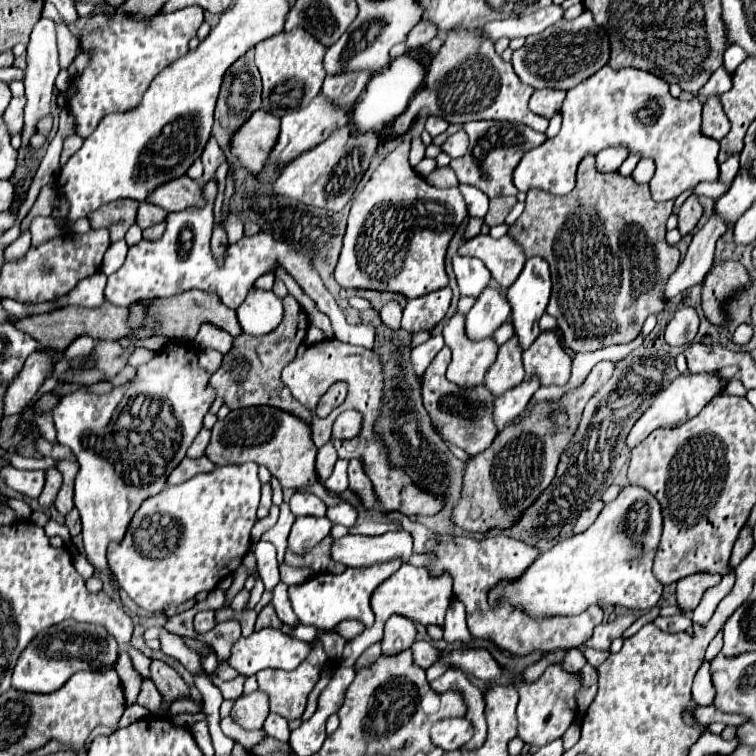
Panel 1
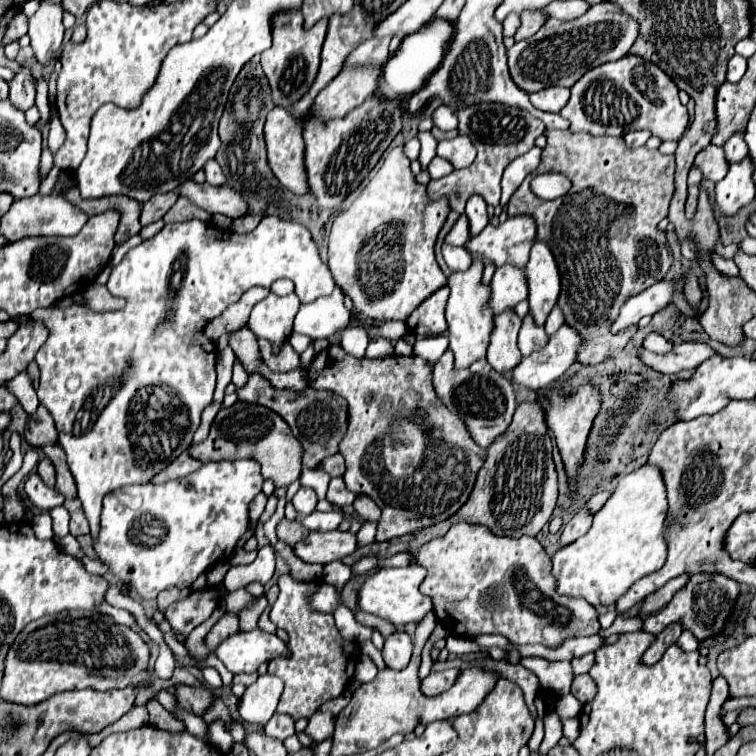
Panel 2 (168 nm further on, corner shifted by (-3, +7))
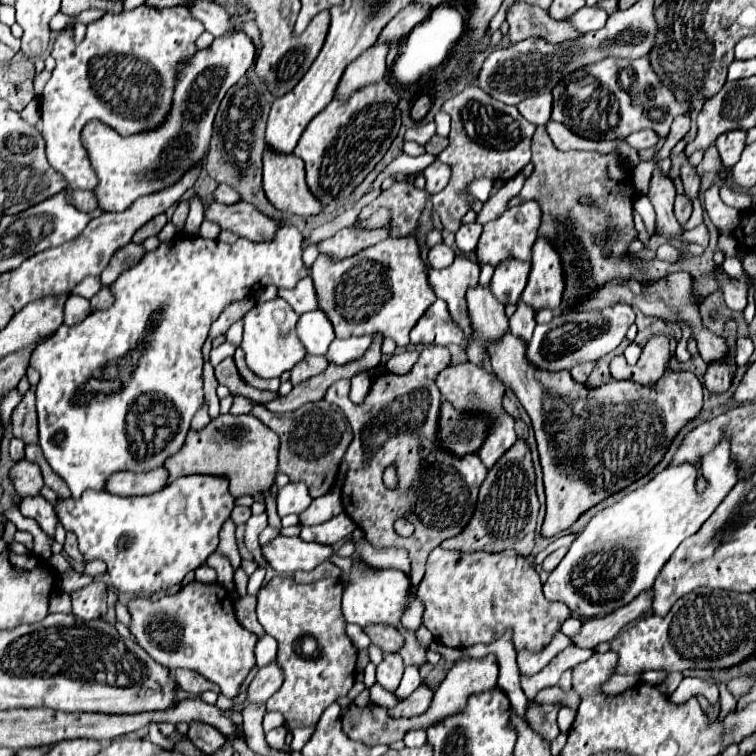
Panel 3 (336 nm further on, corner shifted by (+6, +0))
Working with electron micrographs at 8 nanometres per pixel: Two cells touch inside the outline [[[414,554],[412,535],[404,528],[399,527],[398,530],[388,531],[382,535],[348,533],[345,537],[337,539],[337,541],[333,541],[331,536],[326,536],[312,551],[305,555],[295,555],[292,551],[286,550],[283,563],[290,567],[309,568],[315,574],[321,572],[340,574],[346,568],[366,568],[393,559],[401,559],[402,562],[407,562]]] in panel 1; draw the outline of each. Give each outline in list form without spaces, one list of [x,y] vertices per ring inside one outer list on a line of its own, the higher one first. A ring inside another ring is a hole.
[[[399,527],[382,535],[346,534],[333,541],[330,556],[347,568],[366,568],[371,565],[401,559],[407,562],[415,554],[413,537]]]
[[[331,536],[318,543],[312,551],[305,555],[295,555],[290,550],[286,550],[285,559],[283,563],[290,567],[297,568],[309,568],[313,570],[315,574],[321,572],[340,574],[346,570],[347,566],[334,562],[330,556],[330,547],[333,545],[333,539]]]

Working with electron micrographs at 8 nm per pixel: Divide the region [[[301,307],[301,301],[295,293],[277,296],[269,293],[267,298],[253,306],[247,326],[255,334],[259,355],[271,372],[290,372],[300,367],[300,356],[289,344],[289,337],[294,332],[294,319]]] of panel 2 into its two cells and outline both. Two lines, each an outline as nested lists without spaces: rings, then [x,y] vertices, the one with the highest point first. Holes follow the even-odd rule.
[[[269,293],[253,306],[246,325],[256,338],[269,341],[272,353],[279,355],[294,332],[294,319],[300,307],[301,301],[295,293],[286,296]]]
[[[256,338],[259,355],[262,362],[268,367],[271,372],[290,372],[300,367],[300,356],[295,352],[289,343],[283,345],[279,355],[272,353],[272,346],[269,341],[263,338]]]

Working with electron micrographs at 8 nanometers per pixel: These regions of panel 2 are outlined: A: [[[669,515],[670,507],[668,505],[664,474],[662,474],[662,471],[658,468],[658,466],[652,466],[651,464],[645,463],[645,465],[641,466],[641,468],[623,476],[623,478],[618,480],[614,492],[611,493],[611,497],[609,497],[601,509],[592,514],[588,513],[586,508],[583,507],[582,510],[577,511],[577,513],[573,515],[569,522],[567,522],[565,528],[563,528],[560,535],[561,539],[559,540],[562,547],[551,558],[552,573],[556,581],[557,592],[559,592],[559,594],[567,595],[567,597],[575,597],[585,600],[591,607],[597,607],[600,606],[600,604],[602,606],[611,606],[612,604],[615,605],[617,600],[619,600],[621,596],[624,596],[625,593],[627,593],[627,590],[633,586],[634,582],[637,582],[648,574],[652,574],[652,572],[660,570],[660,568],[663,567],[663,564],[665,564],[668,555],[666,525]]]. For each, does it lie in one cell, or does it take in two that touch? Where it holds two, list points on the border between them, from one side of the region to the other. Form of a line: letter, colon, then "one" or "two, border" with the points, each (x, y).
A: two, border (593, 514), (591, 524), (585, 533), (562, 547)

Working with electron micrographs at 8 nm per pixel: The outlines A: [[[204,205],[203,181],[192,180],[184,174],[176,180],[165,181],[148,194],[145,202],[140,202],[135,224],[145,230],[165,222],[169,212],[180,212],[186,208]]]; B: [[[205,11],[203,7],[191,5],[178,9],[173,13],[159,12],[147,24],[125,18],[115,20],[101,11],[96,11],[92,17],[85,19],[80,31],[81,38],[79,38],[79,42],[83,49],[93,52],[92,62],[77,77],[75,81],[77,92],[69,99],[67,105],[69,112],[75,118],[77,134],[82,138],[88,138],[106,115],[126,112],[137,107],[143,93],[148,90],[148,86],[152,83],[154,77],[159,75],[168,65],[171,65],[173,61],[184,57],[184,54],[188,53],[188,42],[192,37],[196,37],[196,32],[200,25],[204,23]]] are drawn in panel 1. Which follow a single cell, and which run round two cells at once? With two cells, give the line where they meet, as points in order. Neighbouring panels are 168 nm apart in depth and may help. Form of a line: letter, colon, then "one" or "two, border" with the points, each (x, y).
A: two, border (146, 201), (158, 206), (169, 211)
B: one

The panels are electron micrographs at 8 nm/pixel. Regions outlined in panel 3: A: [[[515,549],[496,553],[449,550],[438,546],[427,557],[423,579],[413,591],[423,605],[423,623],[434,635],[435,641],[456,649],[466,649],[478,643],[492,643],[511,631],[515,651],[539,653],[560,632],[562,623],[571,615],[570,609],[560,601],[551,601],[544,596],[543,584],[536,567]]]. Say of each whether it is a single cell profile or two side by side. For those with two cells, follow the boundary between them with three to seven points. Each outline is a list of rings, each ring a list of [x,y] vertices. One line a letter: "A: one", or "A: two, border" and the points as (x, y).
A: one

